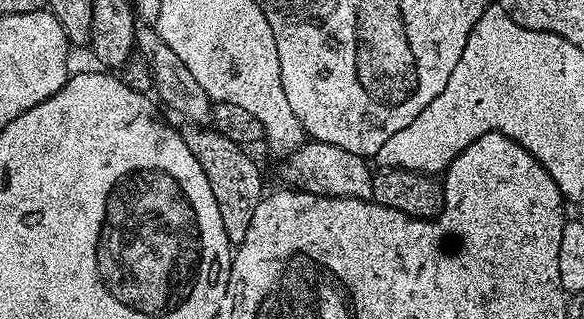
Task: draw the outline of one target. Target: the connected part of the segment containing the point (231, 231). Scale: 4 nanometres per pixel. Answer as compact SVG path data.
M186 125L181 128L188 149L192 149L192 157L200 161L200 169L204 169L204 177L208 177L208 185L212 185L212 197L216 197L216 205L220 205L220 221L224 221L224 233L231 245L244 241L244 233L248 233L248 225L252 225L252 216L256 213L256 205L264 197L262 191L262 171L251 152L241 147L236 141L228 141L213 126Z

